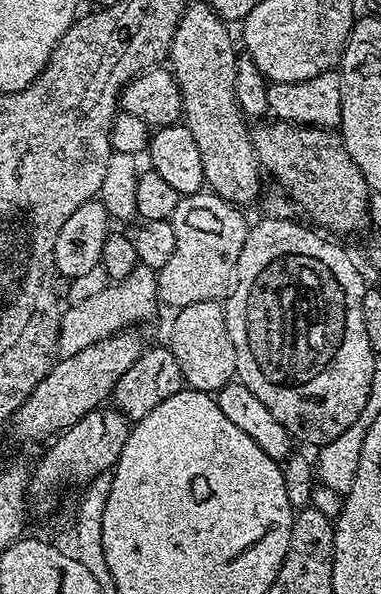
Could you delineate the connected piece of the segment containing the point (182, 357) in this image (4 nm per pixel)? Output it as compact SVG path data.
M220 300L197 301L193 305L185 305L174 312L175 320L171 323L171 340L169 346L177 365L181 365L183 382L190 390L217 393L226 383L236 378L235 354L233 341L229 341L229 329L225 325L224 304Z

